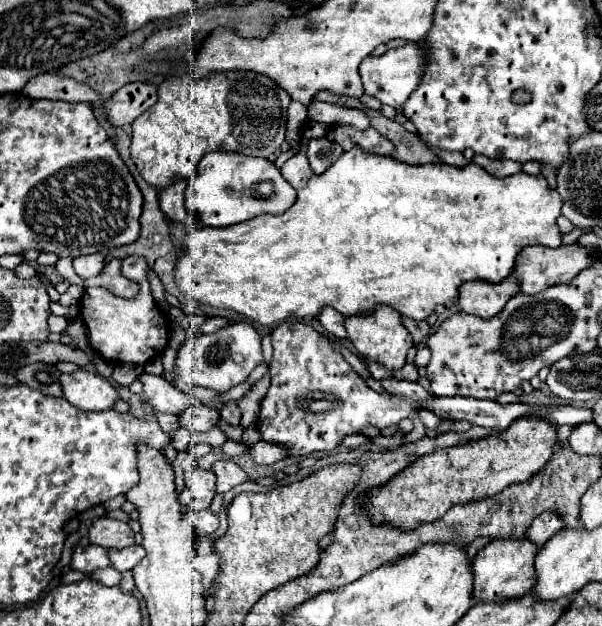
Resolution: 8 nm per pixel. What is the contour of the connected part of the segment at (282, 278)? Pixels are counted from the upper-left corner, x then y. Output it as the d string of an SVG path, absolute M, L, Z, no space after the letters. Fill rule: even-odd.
M313 122L303 133L301 139L303 141L302 149L298 155L294 155L292 159L288 159L282 165L282 175L284 179L290 181L290 185L296 189L296 201L294 205L284 211L282 215L260 215L254 217L252 221L244 221L240 225L230 225L224 229L216 229L216 227L200 227L196 231L192 231L186 241L184 241L184 253L182 257L176 261L174 267L174 279L176 285L180 287L180 291L192 299L196 299L202 305L210 305L216 309L230 309L236 311L256 323L262 325L276 325L286 321L288 317L318 317L320 309L324 305L334 307L336 311L340 311L344 317L354 317L354 315L368 315L372 313L378 305L388 305L392 309L396 309L402 317L412 317L414 321L422 321L428 319L430 313L434 313L434 309L438 305L448 305L450 301L456 299L458 295L458 287L466 281L492 281L492 283L500 283L504 281L512 269L514 269L514 261L516 255L522 247L526 245L544 245L544 247L558 247L560 241L560 231L556 225L556 219L560 217L560 207L562 207L562 199L556 191L552 191L546 183L546 179L528 175L524 171L514 173L510 177L498 179L492 177L490 173L486 173L480 165L476 163L468 163L464 167L450 167L446 163L428 163L428 165L404 165L392 157L378 157L378 155L368 155L362 149L352 149L346 151L334 165L332 169L328 169L322 175L316 175L306 157L306 146L310 139L317 138L318 134L327 133L329 126L320 122Z

